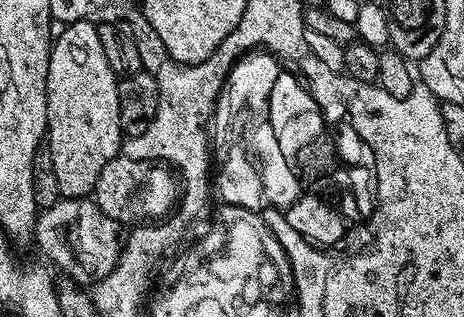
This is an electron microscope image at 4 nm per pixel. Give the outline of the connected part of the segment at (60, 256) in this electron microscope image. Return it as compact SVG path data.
M62 197L57 200L55 205L44 208L38 214L35 228L35 244L37 243L38 249L50 259L48 262L54 268L57 266L61 273L64 273L68 278L82 285L95 285L100 279L107 277L107 273L111 273L113 267L117 264L119 258L117 227L119 227L118 220L107 217L107 213L100 211L92 198L66 199Z

